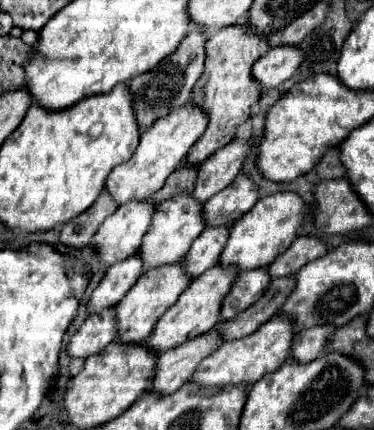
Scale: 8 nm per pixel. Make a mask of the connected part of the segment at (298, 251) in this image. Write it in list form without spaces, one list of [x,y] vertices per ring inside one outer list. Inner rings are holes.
[[[299,236],[295,240],[295,244],[291,244],[291,248],[287,252],[283,252],[283,256],[279,256],[273,264],[267,266],[267,270],[271,272],[273,278],[295,274],[307,262],[311,262],[315,258],[321,258],[327,252],[329,252],[329,246],[327,246],[327,242],[323,238]]]

